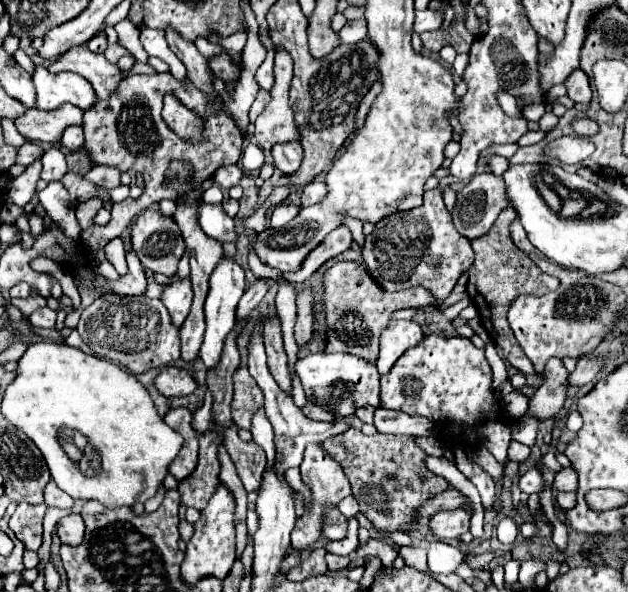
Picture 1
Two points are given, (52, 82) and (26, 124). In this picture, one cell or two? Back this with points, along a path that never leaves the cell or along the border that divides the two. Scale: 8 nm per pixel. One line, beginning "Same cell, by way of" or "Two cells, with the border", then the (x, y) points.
Two cells, with the border (38, 110), (45, 110), (49, 112), (59, 110), (59, 107), (62, 107), (64, 104), (71, 104), (72, 106), (79, 107), (79, 109), (84, 112)

